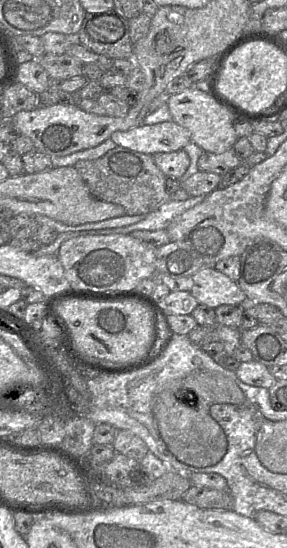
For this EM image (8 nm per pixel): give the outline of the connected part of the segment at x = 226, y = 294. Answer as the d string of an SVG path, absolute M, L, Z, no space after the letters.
M202 268L192 275L192 296L201 305L217 308L221 305L239 305L245 307L247 297L237 282L215 268Z

